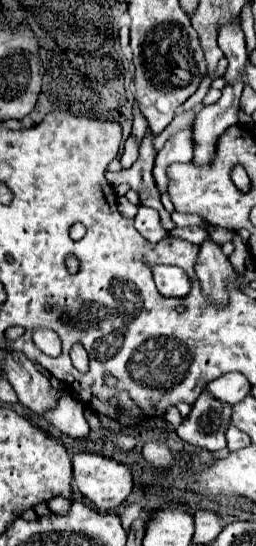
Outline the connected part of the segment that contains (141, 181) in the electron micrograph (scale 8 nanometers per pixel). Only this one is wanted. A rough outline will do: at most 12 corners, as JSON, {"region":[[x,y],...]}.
{"region":[[145,134],[139,160],[119,172],[106,171],[114,187],[127,183],[143,206],[161,214],[167,230],[175,228],[153,180],[155,136]]}

